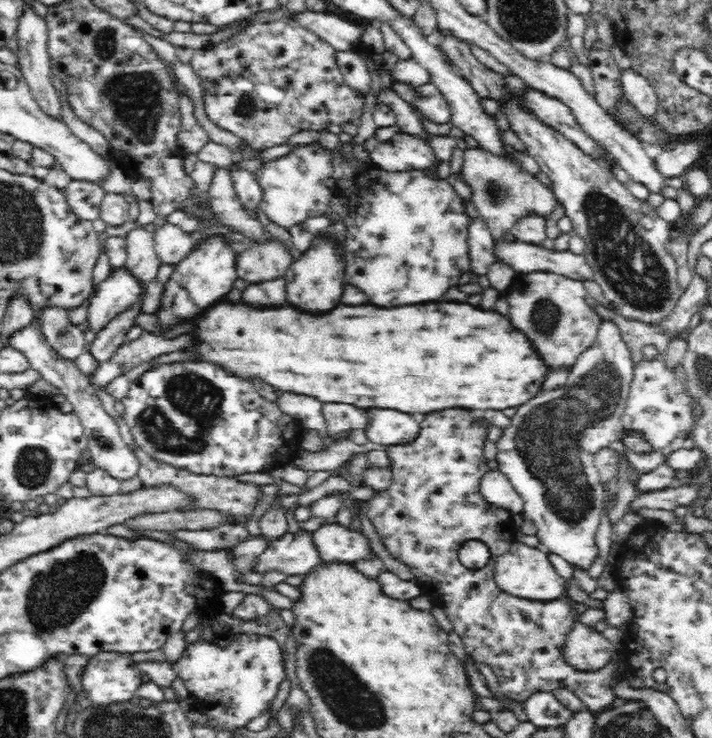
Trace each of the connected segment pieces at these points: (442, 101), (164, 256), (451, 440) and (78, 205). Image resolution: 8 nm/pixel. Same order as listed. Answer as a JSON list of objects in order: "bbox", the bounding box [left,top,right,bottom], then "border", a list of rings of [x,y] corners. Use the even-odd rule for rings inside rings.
[{"bbox":[415,80,451,124],"border":[[[431,80],[426,84],[417,85],[415,107],[424,119],[434,124],[451,122],[450,103],[445,94]]]},{"bbox":[152,221,195,266],"border":[[[162,221],[152,233],[155,250],[162,265],[176,266],[195,248],[194,238],[176,224]]]},{"bbox":[360,408,617,712],"border":[[[461,408],[421,416],[418,442],[393,445],[389,449],[393,485],[362,502],[360,511],[376,528],[390,556],[410,568],[420,586],[421,595],[429,597],[433,607],[444,609],[454,625],[453,632],[463,640],[471,660],[492,669],[499,682],[498,690],[505,696],[520,703],[536,690],[569,688],[583,700],[590,712],[606,709],[617,701],[606,685],[610,680],[608,674],[578,669],[566,659],[567,638],[579,619],[577,603],[568,595],[548,601],[520,599],[496,583],[496,558],[508,550],[514,526],[510,521],[510,511],[490,504],[480,493],[481,478],[490,470],[483,455],[488,424],[483,418],[472,416],[468,410]],[[467,540],[480,540],[488,546],[491,555],[482,568],[474,570],[460,563],[458,550]]]},{"bbox":[64,179,106,222],"border":[[[72,179],[64,191],[67,201],[80,218],[93,222],[99,219],[99,208],[106,192],[98,183]]]}]

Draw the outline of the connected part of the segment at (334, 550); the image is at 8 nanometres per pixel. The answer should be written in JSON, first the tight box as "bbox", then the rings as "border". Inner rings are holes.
{"bbox":[313,521,377,563],"border":[[[337,521],[322,525],[313,532],[313,539],[323,561],[355,563],[377,557],[370,546],[368,536],[358,528],[344,526]]]}

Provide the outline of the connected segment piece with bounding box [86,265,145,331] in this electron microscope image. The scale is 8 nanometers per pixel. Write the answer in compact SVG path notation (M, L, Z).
M127 266L112 267L108 278L92 293L86 323L93 331L102 328L108 320L138 303L144 292L144 283Z

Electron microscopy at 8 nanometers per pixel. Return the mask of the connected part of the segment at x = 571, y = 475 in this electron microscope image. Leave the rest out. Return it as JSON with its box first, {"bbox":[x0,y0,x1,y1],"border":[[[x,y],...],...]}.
{"bbox":[495,319,633,568],"border":[[[602,319],[593,344],[583,350],[569,368],[566,383],[518,406],[518,412],[509,417],[510,426],[502,430],[502,436],[495,442],[496,470],[506,475],[520,495],[523,514],[536,525],[540,542],[550,554],[559,554],[571,565],[589,568],[597,556],[594,535],[602,518],[606,491],[593,456],[610,442],[622,441],[625,437],[620,414],[628,397],[632,370],[633,354],[622,338],[619,326],[613,320]]]}

